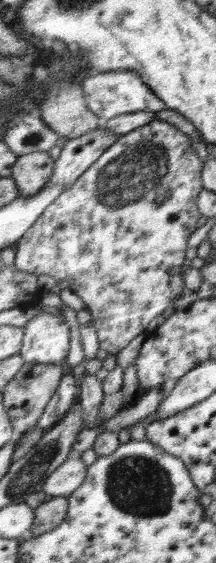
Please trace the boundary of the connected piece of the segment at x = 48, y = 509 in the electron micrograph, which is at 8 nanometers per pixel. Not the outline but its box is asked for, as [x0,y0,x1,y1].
[23,496,68,539]

